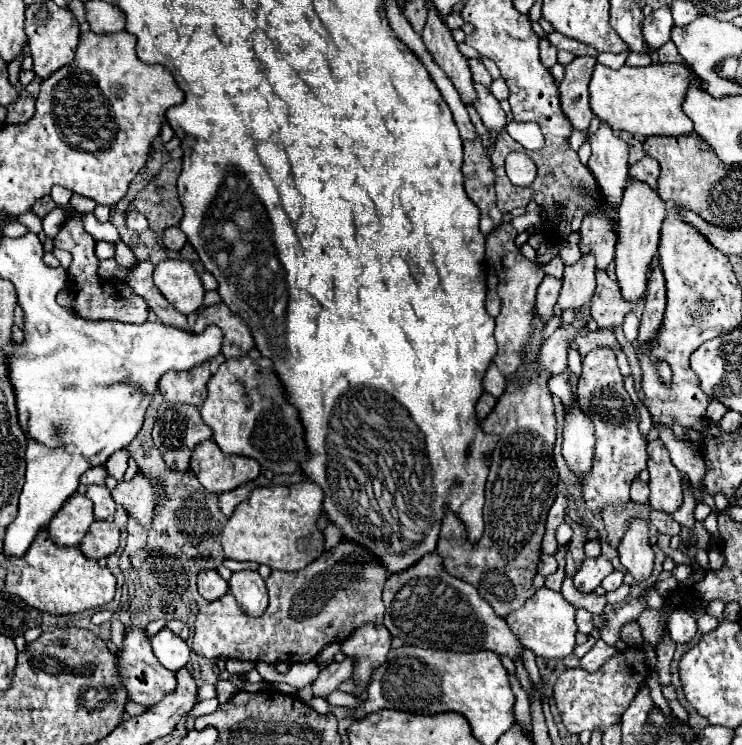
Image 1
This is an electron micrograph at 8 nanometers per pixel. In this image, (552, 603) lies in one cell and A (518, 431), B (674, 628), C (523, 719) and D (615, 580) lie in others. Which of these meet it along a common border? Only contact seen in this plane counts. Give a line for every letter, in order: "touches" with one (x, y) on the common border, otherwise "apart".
A: touches (521, 606)
B: apart
C: apart
D: apart

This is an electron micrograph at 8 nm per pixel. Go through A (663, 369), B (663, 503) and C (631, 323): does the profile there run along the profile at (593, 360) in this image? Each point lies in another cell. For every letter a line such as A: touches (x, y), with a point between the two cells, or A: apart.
A: apart
B: touches (647, 455)
C: apart

